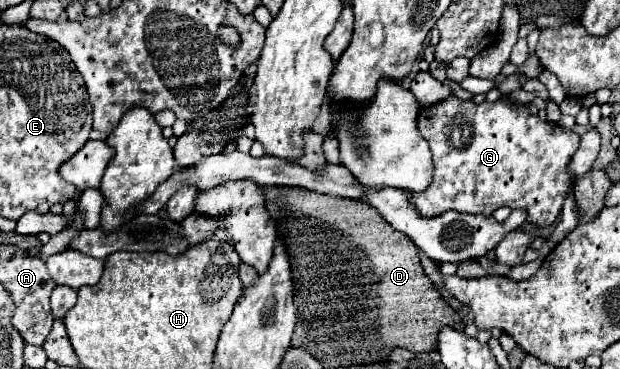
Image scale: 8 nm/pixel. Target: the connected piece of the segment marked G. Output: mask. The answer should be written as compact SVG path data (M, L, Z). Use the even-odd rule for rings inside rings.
M455 94L437 104L423 106L417 116L417 126L421 136L429 142L433 154L433 180L423 192L401 192L423 218L431 218L447 210L491 216L501 206L509 206L511 210L525 208L527 220L537 226L549 226L559 216L565 192L573 182L567 174L567 162L579 146L579 134L529 114L527 106L517 106L509 98L473 104L469 100L459 100Z

